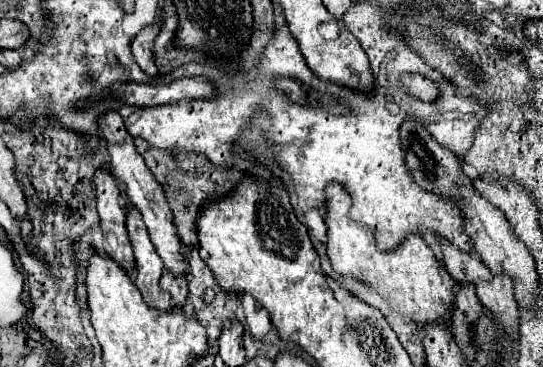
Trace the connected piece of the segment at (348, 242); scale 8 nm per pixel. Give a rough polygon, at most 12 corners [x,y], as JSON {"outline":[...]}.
{"outline":[[327,195],[327,257],[417,325],[449,319],[455,281],[415,233],[381,251]]}

